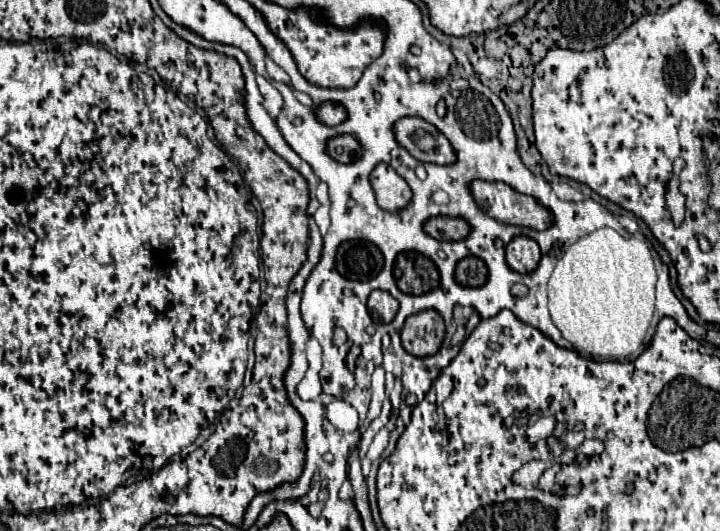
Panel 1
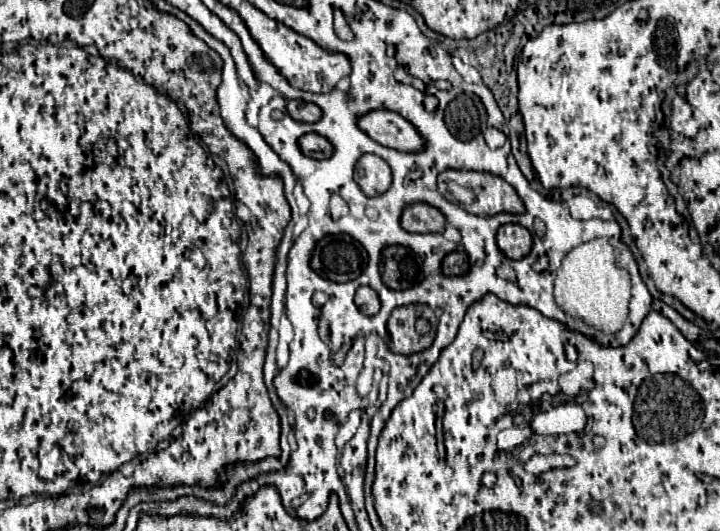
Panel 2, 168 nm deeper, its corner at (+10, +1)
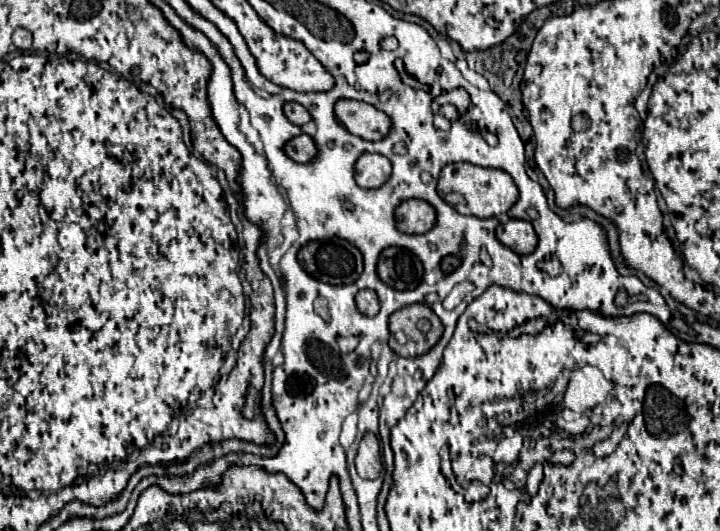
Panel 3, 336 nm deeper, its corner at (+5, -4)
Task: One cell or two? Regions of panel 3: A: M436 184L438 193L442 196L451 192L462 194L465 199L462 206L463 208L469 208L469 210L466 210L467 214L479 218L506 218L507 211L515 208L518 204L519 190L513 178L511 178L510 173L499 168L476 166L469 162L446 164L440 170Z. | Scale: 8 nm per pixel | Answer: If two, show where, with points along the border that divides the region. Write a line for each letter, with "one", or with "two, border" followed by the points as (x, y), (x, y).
A: one

